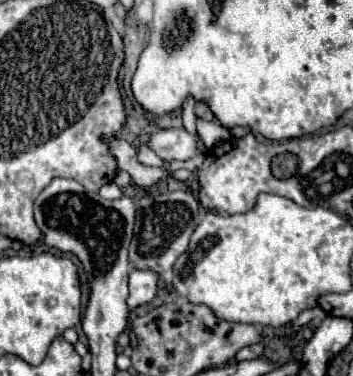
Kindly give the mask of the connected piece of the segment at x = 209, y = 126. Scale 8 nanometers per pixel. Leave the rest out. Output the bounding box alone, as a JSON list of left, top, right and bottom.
[196,119,230,149]

